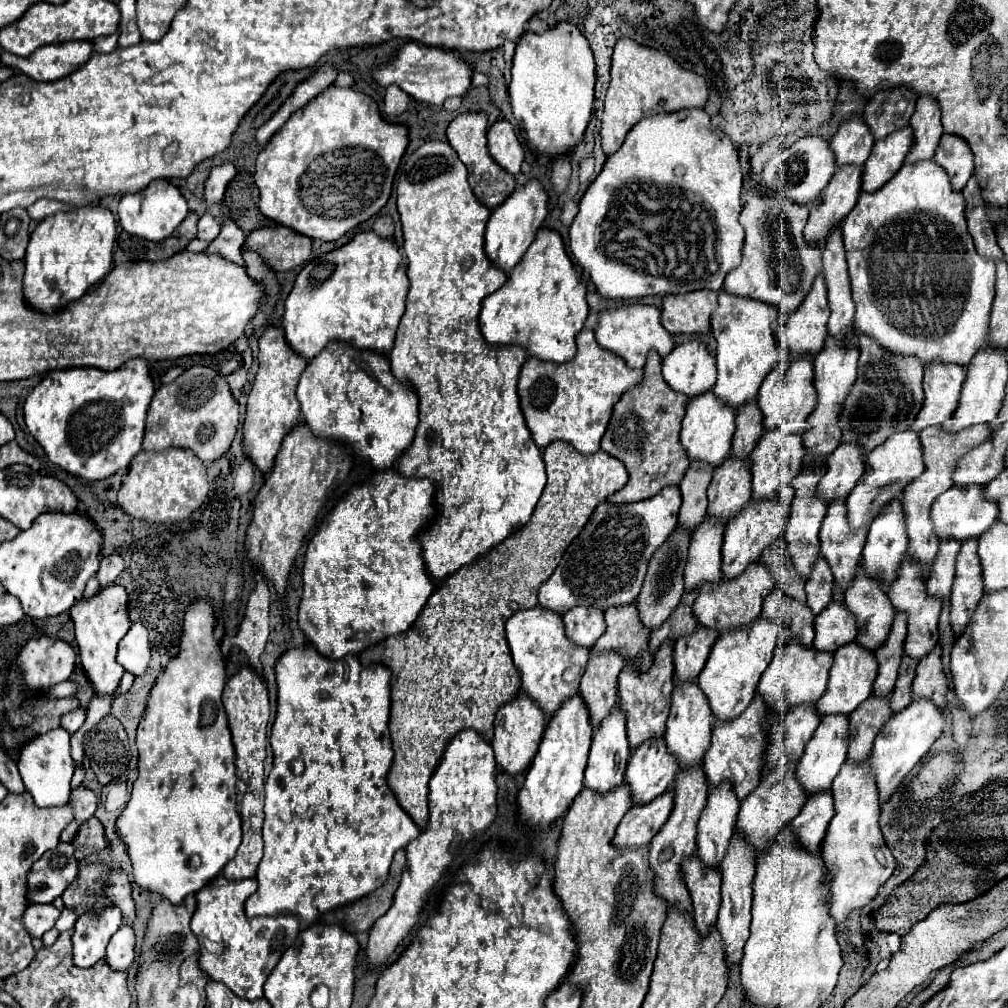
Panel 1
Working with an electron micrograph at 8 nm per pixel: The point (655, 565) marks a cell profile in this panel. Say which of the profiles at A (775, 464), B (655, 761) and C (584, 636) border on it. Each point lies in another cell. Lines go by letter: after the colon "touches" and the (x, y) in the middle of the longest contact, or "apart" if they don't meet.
A: apart
B: apart
C: apart

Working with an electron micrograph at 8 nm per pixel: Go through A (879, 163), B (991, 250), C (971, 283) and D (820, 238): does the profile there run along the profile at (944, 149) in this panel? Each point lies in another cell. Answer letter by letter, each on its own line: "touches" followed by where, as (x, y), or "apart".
A: apart
B: touches (966, 184)
C: touches (947, 176)
D: apart

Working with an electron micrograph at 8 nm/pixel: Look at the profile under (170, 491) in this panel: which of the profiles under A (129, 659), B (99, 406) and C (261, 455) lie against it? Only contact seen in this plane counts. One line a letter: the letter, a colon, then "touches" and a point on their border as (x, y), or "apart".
A: apart
B: touches (133, 459)
C: apart

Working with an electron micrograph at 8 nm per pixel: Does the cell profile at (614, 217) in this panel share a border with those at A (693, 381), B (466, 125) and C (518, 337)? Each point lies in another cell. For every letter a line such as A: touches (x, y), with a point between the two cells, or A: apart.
A: apart
B: apart
C: touches (576, 265)

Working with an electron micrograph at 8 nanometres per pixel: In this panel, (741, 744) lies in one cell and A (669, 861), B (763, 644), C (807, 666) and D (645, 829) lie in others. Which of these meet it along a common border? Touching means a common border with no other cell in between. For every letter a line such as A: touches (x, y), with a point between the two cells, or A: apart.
A: touches (705, 779)
B: touches (736, 716)
C: touches (766, 711)
D: apart

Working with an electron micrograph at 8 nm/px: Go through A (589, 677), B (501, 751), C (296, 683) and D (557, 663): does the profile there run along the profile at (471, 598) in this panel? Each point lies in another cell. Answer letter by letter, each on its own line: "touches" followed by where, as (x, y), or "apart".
A: apart
B: touches (497, 712)
C: touches (391, 742)
D: touches (505, 625)

